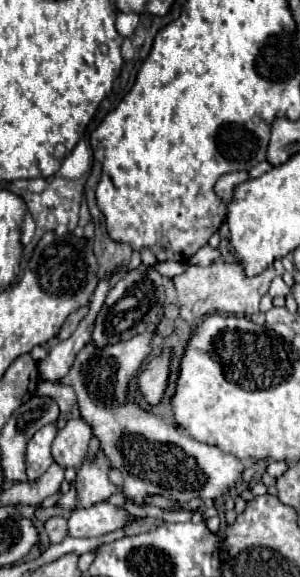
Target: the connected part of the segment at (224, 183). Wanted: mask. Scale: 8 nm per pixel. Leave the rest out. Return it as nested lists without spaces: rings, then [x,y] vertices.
[[[235,171],[235,173],[227,173],[225,177],[221,177],[215,185],[215,193],[223,199],[223,201],[229,201],[229,197],[233,195],[233,187],[239,185],[241,181],[247,181],[249,179],[249,173],[247,171]]]

